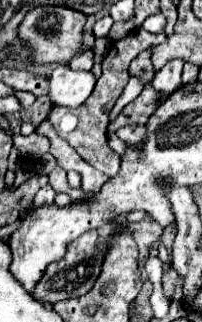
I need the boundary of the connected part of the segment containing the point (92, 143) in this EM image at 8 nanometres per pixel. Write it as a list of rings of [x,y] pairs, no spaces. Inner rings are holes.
[[[143,27],[129,33],[125,39],[117,41],[111,45],[111,51],[109,55],[105,57],[105,61],[101,63],[103,67],[103,75],[97,79],[97,85],[93,89],[93,93],[89,95],[89,99],[77,107],[77,109],[65,109],[65,107],[53,107],[51,113],[49,113],[49,121],[51,125],[55,127],[55,131],[89,163],[93,165],[95,169],[103,171],[105,175],[109,177],[115,177],[119,173],[119,165],[121,165],[121,157],[107,145],[107,125],[109,125],[109,111],[113,109],[115,101],[119,99],[119,95],[123,93],[127,81],[129,81],[129,73],[127,73],[127,67],[129,63],[141,53],[145,51],[149,45],[153,45],[153,41],[165,41],[167,35],[165,33],[149,33],[145,31]],[[65,115],[71,115],[75,117],[75,125],[71,129],[63,129],[61,127],[61,121]]]

